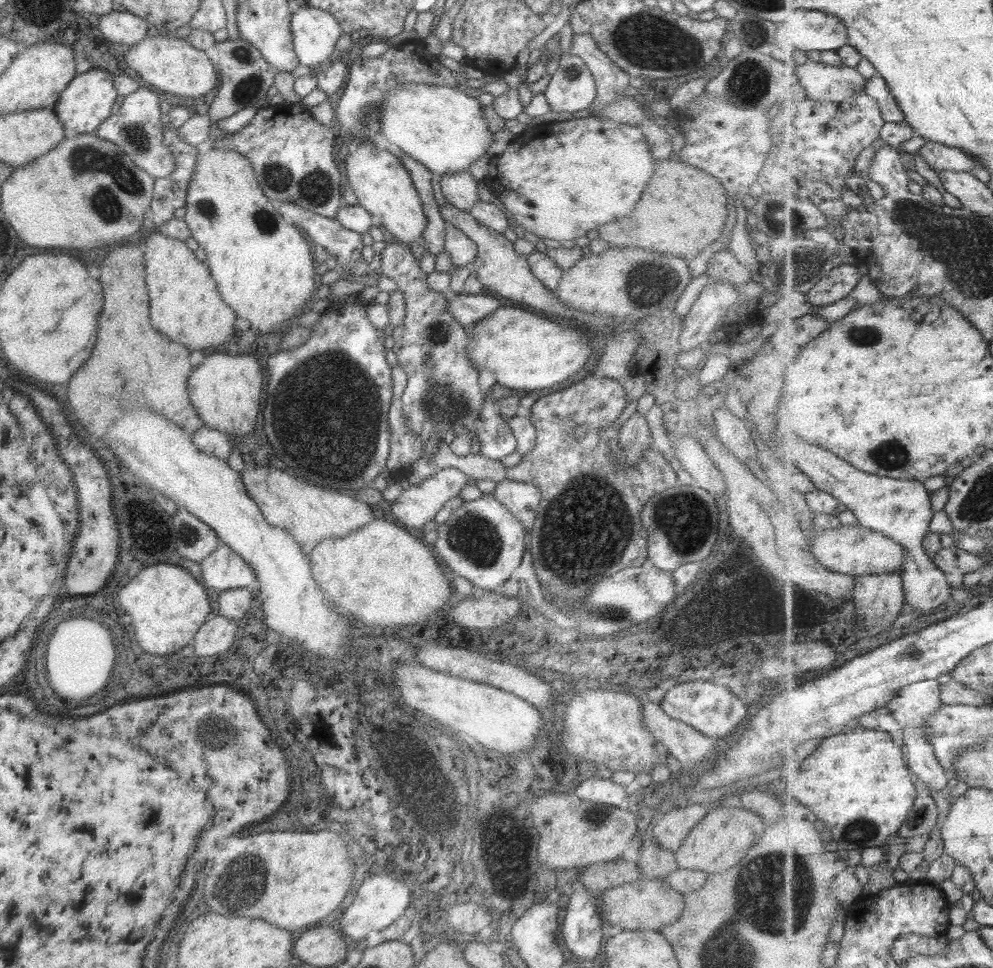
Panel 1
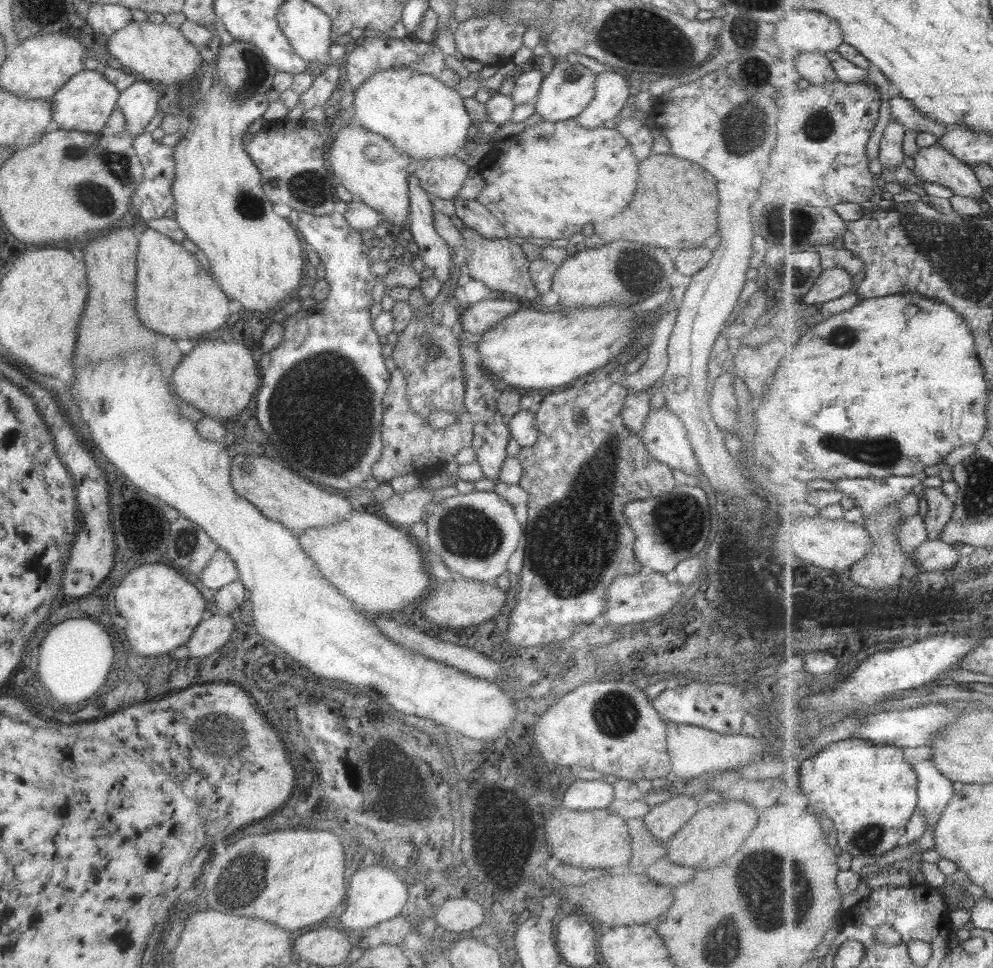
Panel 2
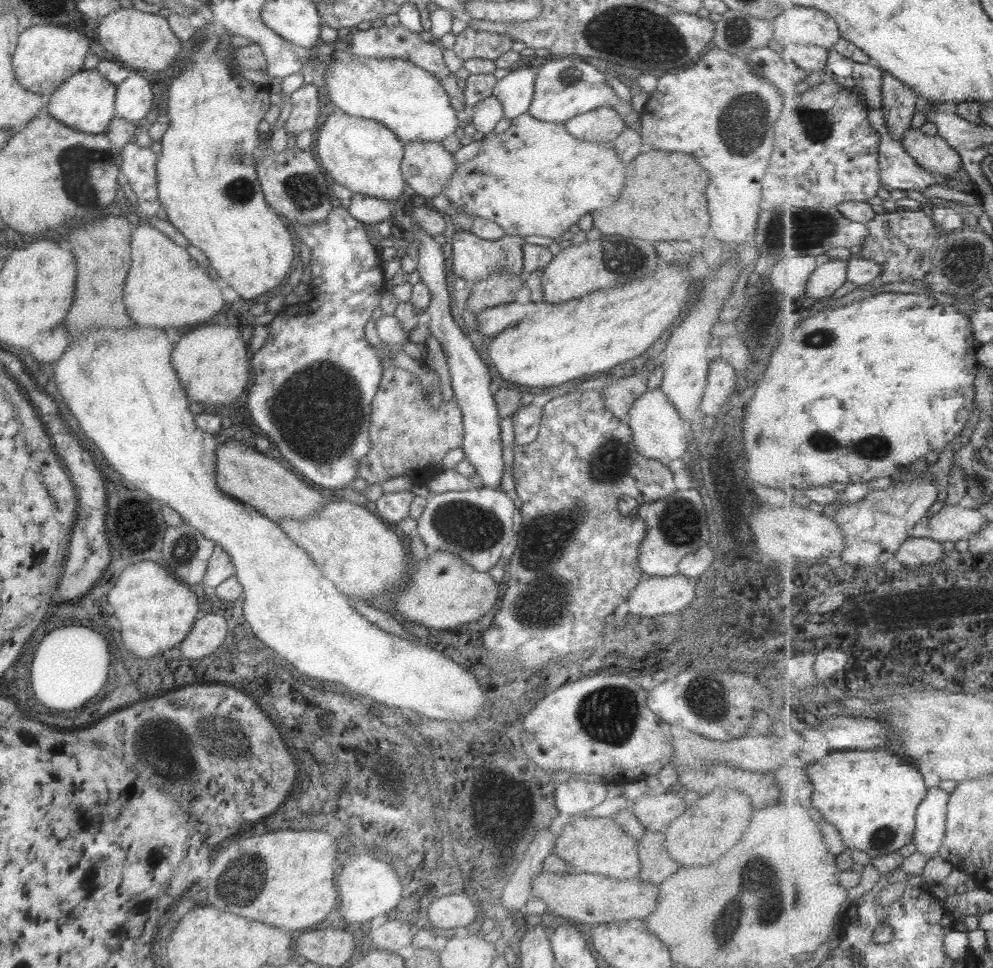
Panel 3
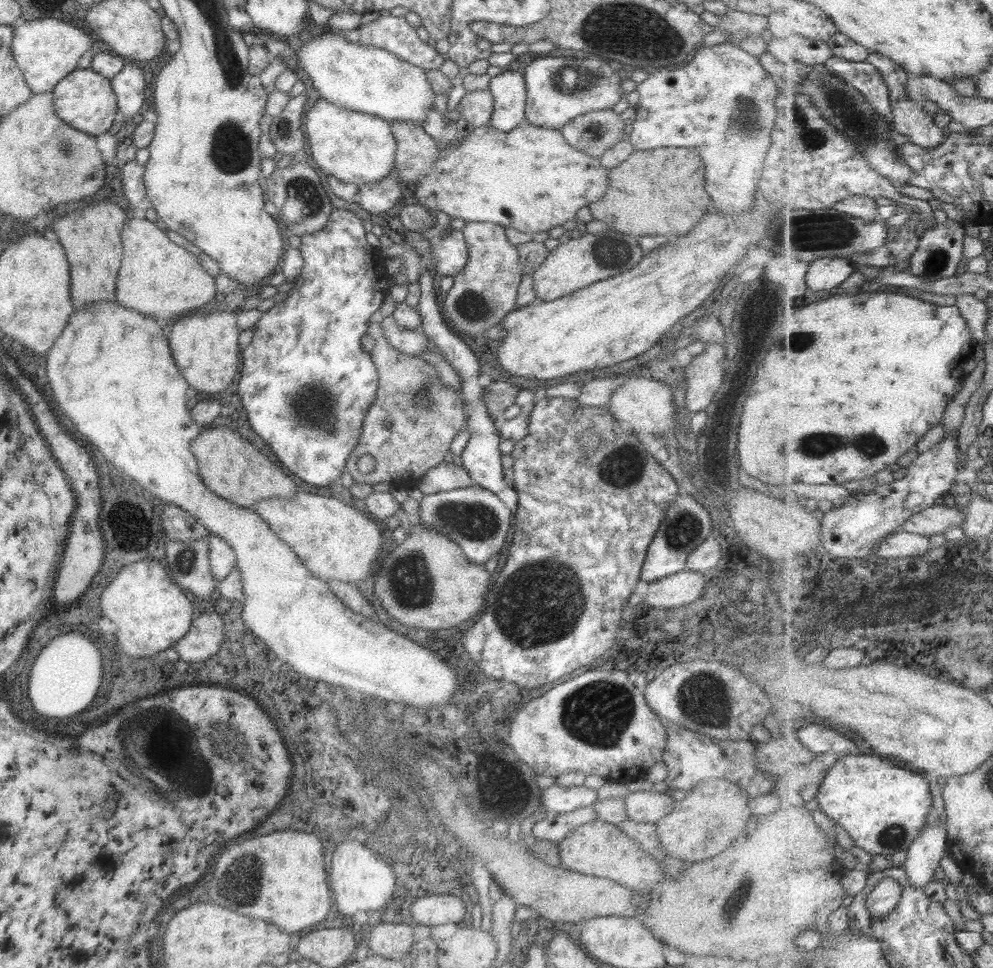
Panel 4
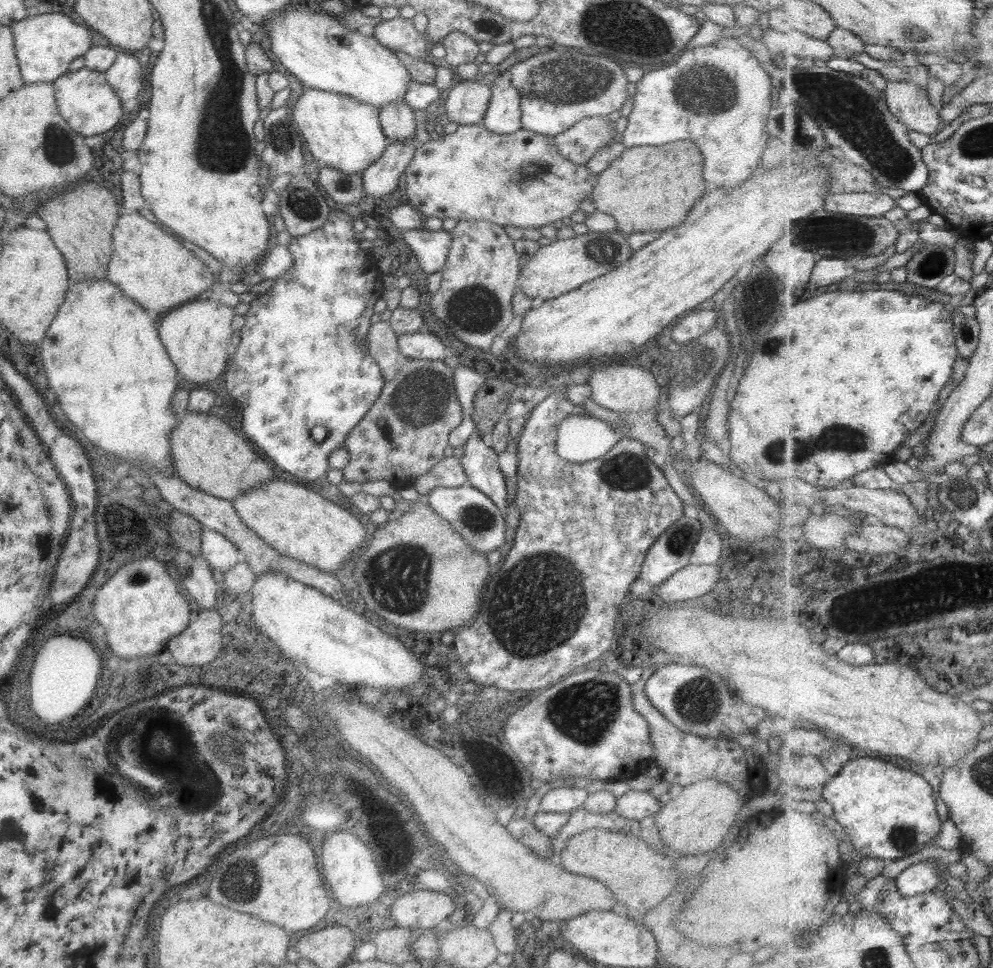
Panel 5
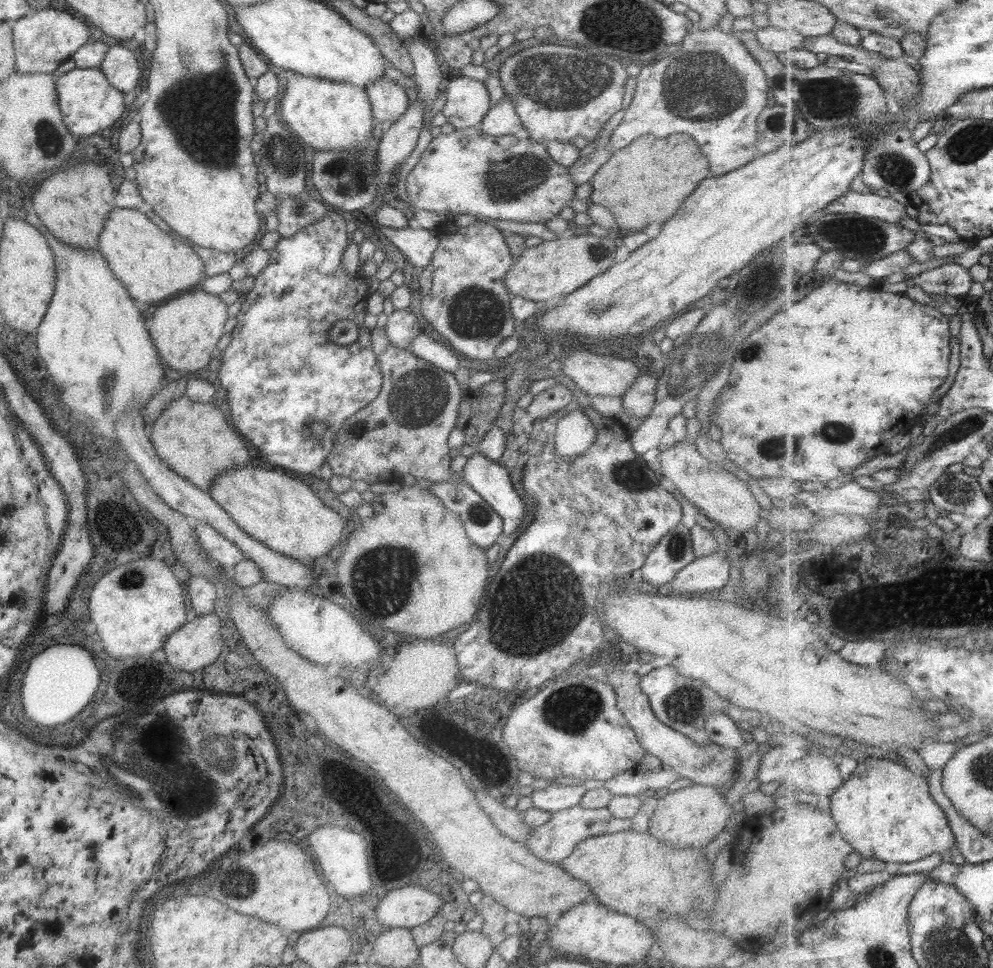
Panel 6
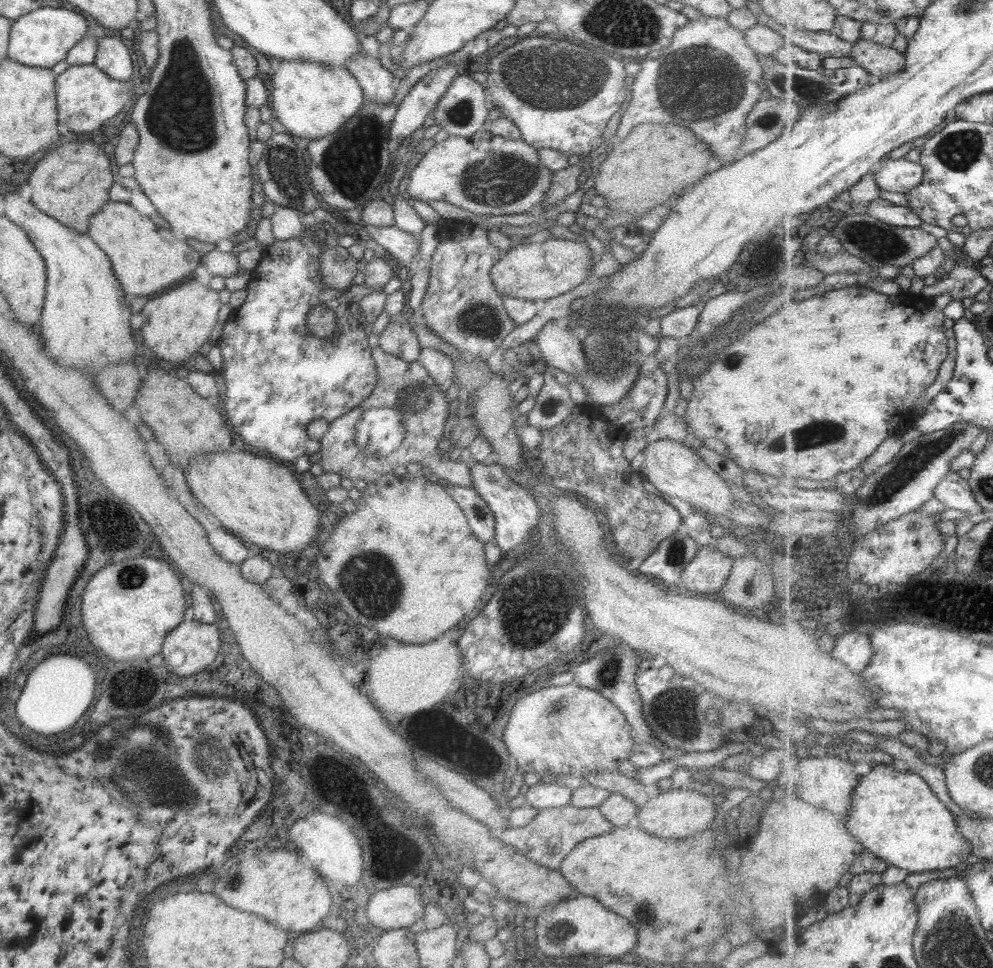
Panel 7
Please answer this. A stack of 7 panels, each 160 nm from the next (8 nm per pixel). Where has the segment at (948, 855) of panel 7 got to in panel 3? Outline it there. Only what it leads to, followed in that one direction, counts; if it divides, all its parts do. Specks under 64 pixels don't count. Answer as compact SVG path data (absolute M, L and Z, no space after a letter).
M830 751L829 756L817 762L804 756L792 778L815 815L838 829L846 848L860 850L871 858L898 851L913 840L918 806L928 796L927 784L917 766L907 764L903 755L893 752Z

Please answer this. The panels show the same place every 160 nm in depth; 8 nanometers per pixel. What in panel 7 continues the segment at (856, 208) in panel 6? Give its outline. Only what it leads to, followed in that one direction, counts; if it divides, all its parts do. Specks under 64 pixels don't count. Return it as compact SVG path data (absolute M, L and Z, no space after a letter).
M879 197L868 204L869 216L895 226L917 228L923 224L924 219L907 206L896 205Z

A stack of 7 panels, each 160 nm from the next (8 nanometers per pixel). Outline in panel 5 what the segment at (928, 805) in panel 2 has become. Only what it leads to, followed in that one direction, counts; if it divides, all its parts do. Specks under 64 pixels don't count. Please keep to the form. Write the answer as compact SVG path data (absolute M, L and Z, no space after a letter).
M923 860L919 864L909 866L895 882L903 897L911 898L917 894L935 891L939 886L939 880L941 876L935 870L935 861Z

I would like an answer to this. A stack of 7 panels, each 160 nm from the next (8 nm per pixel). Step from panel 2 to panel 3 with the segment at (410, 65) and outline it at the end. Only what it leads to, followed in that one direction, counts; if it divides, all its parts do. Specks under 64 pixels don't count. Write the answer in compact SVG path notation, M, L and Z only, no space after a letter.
M400 24L395 27L373 28L368 25L352 29L350 32L351 39L349 42L351 57L355 58L391 58L403 59L418 66L421 70L426 70L435 78L441 79L450 75L442 59L441 48L435 44L423 42L419 34L405 30Z

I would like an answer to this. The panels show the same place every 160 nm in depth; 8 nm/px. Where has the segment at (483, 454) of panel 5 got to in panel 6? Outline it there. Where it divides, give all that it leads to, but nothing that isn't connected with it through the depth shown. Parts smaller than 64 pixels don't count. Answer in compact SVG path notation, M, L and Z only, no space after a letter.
M474 452L471 457L466 458L459 475L461 482L470 487L474 493L477 493L499 516L502 524L501 538L511 534L519 526L524 515L524 505L517 492L513 490L508 470L504 465L485 458L481 453Z

